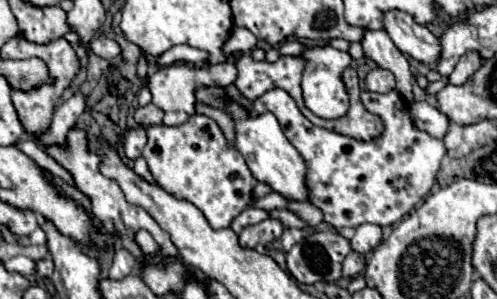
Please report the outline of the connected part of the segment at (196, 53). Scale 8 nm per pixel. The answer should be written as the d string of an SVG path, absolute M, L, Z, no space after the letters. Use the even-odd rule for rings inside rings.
M174 46L168 52L164 52L156 62L158 62L158 66L170 66L176 62L196 64L196 62L206 62L206 60L208 60L208 52L204 52L204 50L196 50L190 46Z

